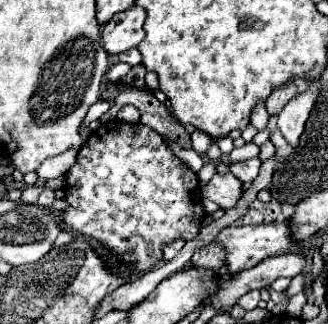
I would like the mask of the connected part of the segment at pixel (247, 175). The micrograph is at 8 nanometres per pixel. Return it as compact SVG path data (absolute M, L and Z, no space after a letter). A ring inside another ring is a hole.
M255 157L255 159L231 163L231 165L229 165L229 171L231 171L235 177L239 177L239 181L251 183L251 181L257 177L257 173L259 173L259 165L261 165L261 161Z

